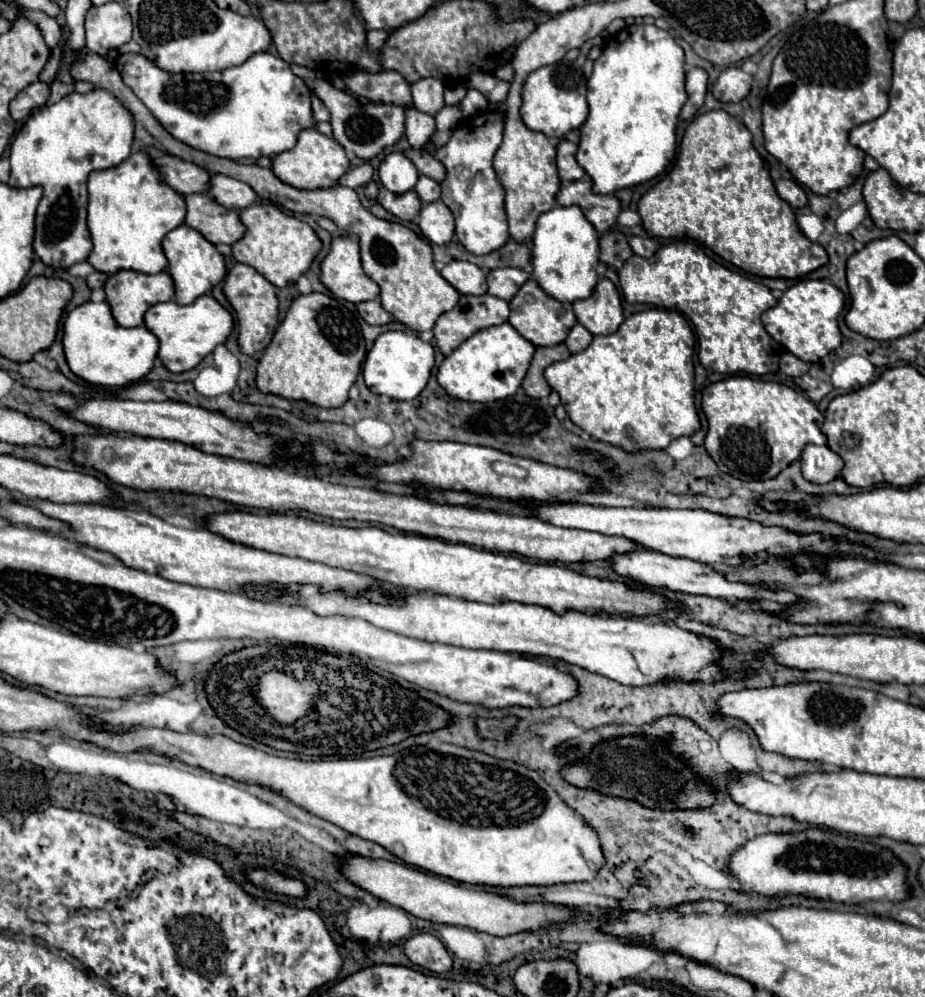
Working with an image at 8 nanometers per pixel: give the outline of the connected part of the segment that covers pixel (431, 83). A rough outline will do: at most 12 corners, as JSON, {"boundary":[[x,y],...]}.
{"boundary":[[437,78],[411,85],[419,112],[435,116],[445,105],[445,85]]}

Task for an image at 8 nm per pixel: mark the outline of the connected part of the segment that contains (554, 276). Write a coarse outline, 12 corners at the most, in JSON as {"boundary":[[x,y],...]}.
{"boundary":[[579,206],[537,220],[533,278],[565,302],[597,284],[599,234]]}

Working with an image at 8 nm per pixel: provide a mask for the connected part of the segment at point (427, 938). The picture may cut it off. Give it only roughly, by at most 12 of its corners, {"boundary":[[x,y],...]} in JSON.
{"boundary":[[433,934],[405,942],[407,958],[431,972],[447,972],[453,960]]}

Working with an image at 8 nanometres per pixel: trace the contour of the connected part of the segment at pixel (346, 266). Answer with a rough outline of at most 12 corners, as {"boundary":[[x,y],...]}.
{"boundary":[[333,238],[321,282],[353,304],[379,296],[359,244]]}

